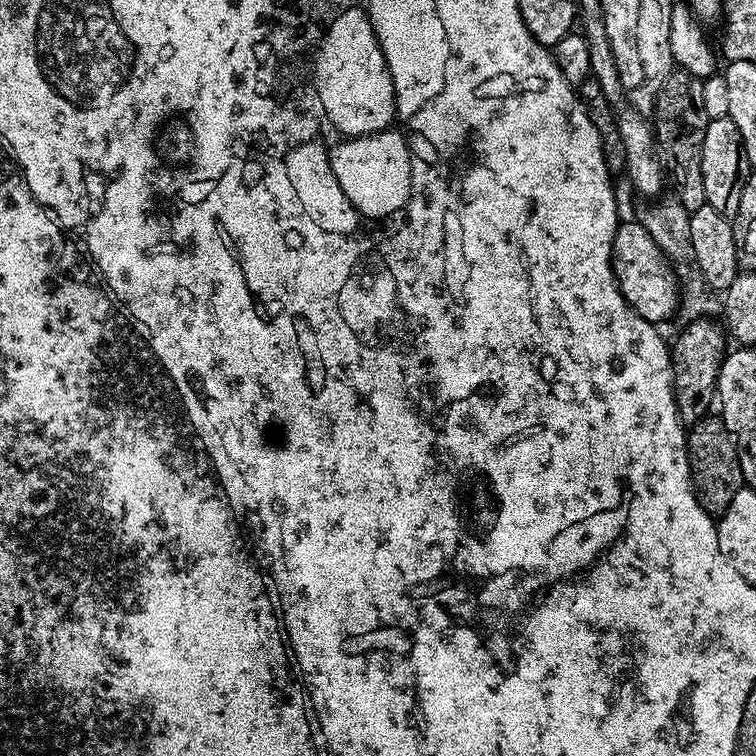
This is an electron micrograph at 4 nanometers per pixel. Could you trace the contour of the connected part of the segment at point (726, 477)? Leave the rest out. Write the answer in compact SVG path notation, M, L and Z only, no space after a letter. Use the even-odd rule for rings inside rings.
M709 414L703 420L691 425L686 432L688 446L688 465L692 471L692 489L702 506L709 514L723 514L730 506L734 494L745 487L740 459L736 453L736 444L726 430L719 415Z

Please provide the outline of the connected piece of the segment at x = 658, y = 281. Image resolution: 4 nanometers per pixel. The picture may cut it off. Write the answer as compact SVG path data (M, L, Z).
M639 219L617 223L612 243L612 272L629 309L652 324L659 325L660 320L678 308L678 284L670 271L669 261Z

